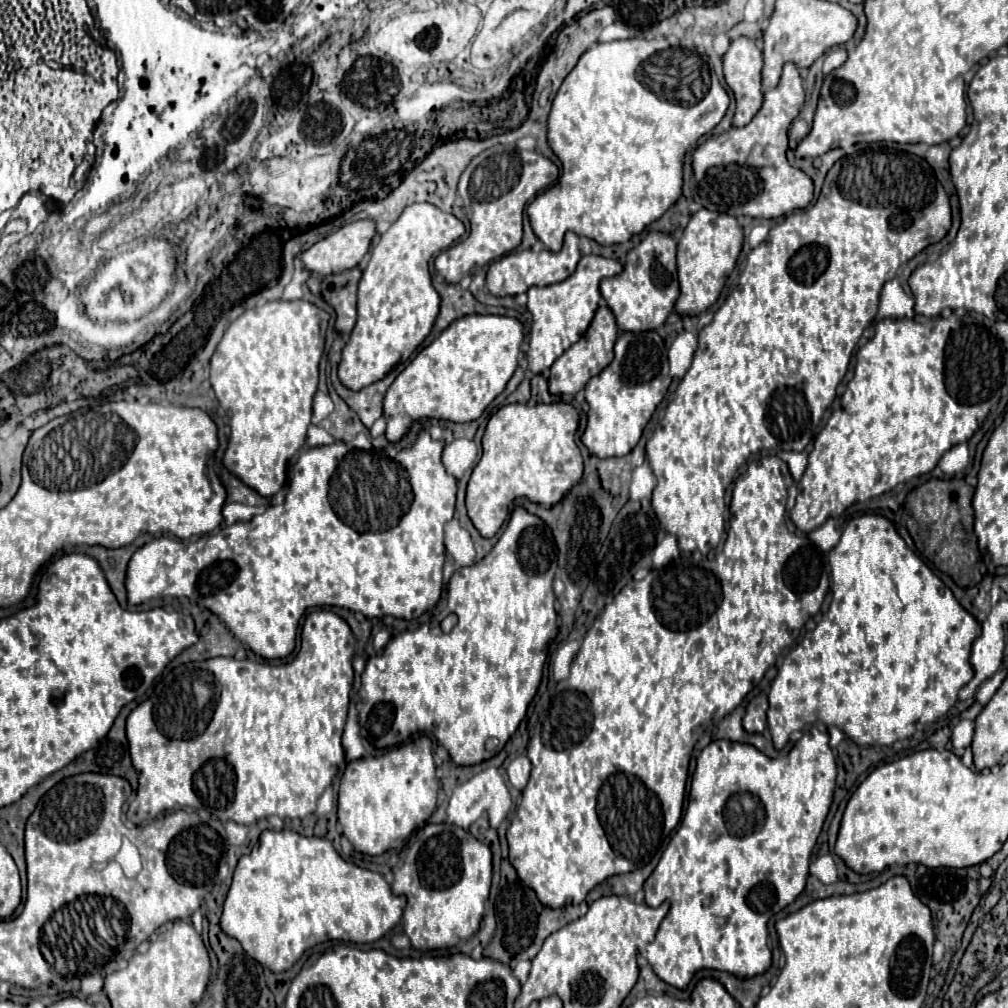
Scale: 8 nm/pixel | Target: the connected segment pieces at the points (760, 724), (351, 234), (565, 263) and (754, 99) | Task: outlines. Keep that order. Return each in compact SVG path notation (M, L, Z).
M765 693L753 697L747 705L747 713L743 717L743 727L747 733L763 733L767 727L768 701Z
M371 219L353 221L303 251L299 259L311 273L319 273L323 277L353 269L369 251L375 233L377 229Z
M569 231L569 233L565 233L565 243L563 243L563 249L559 253L553 253L549 249L543 249L539 253L525 249L525 251L515 251L515 253L509 253L509 255L497 259L487 271L487 287L493 295L499 295L499 297L527 293L527 289L533 285L545 287L545 285L565 281L575 271L579 259L581 259L579 237L573 231Z
M739 37L731 41L731 47L723 57L723 73L737 101L735 127L745 127L763 105L761 69L763 53L753 39Z

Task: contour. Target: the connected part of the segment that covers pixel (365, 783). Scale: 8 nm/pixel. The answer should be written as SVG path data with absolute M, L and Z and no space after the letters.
M419 737L405 741L379 756L351 761L338 792L338 823L353 849L363 855L383 855L395 841L407 837L425 823L437 807L437 777L431 741Z

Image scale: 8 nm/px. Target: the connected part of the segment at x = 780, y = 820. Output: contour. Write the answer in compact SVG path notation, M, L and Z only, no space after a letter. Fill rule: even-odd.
M817 727L805 731L785 759L769 759L753 745L723 739L709 743L701 751L681 825L659 865L645 881L645 903L649 907L657 907L665 899L671 901L671 911L663 919L657 937L641 951L659 979L677 989L687 989L693 975L701 969L727 971L739 979L751 979L771 967L767 923L805 889L811 851L829 813L836 777L836 757L829 747L829 735Z

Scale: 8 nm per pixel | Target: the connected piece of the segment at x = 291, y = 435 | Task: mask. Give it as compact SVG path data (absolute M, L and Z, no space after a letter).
M303 299L299 301L269 301L263 307L247 309L225 331L211 357L211 387L229 413L231 437L225 451L225 467L245 485L263 497L273 497L287 481L289 459L305 445L307 429L313 415L313 397L319 381L319 361L325 349L325 331L321 329L319 309Z

